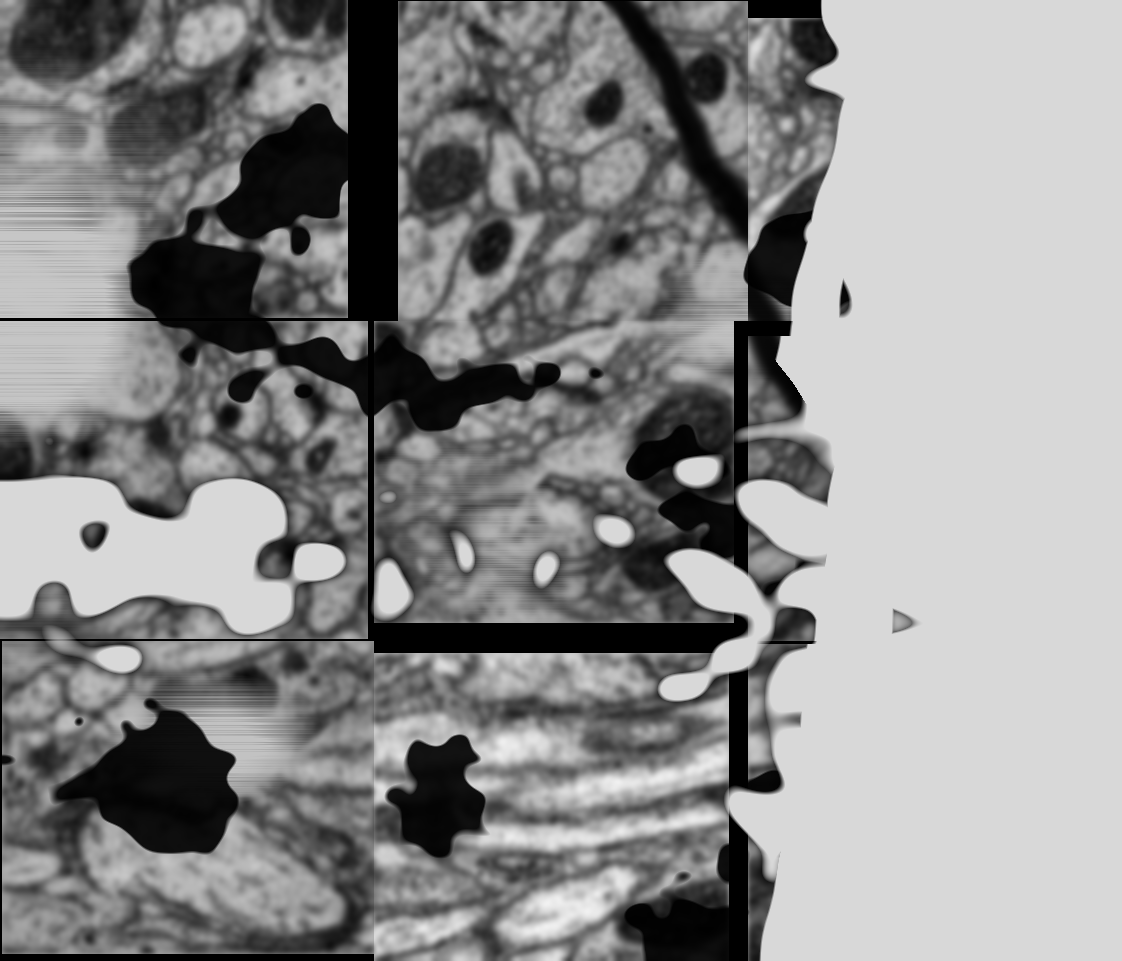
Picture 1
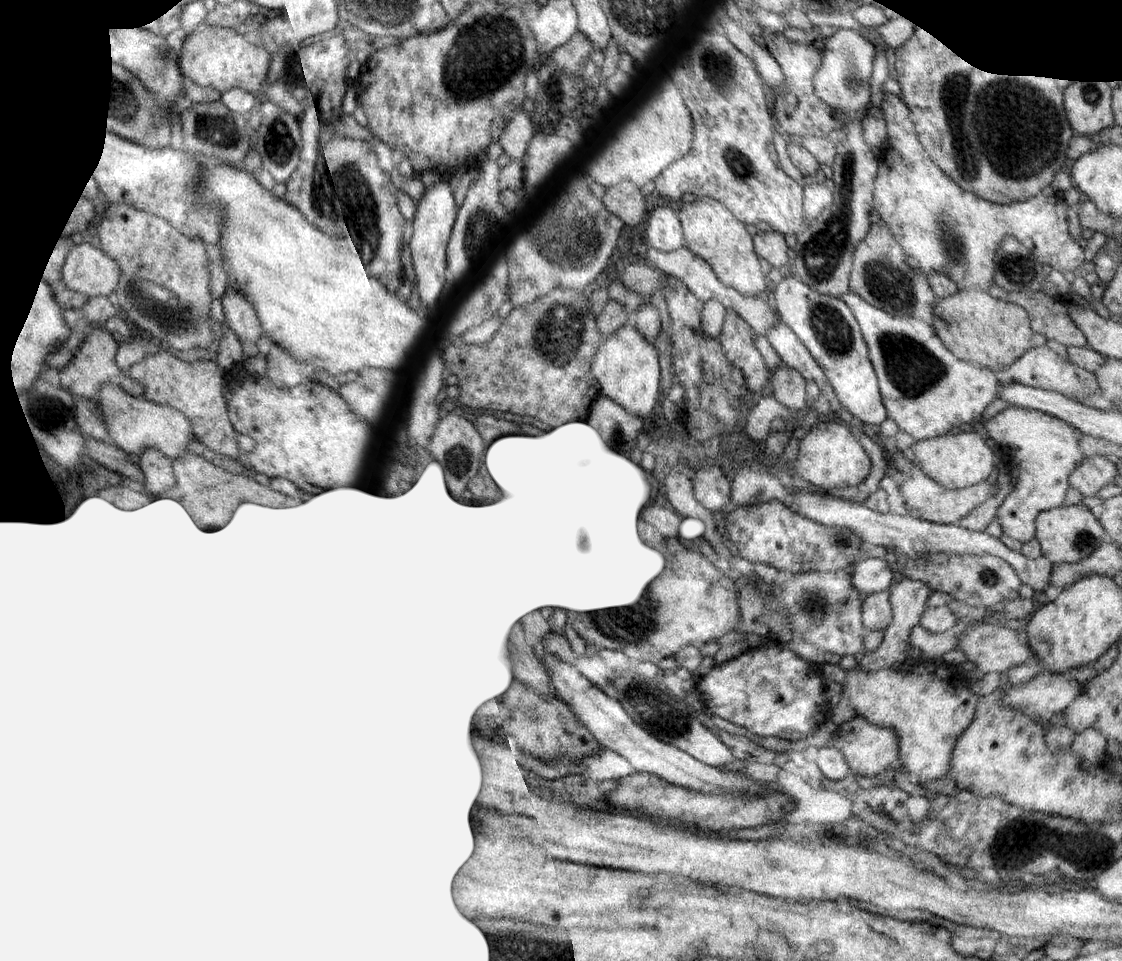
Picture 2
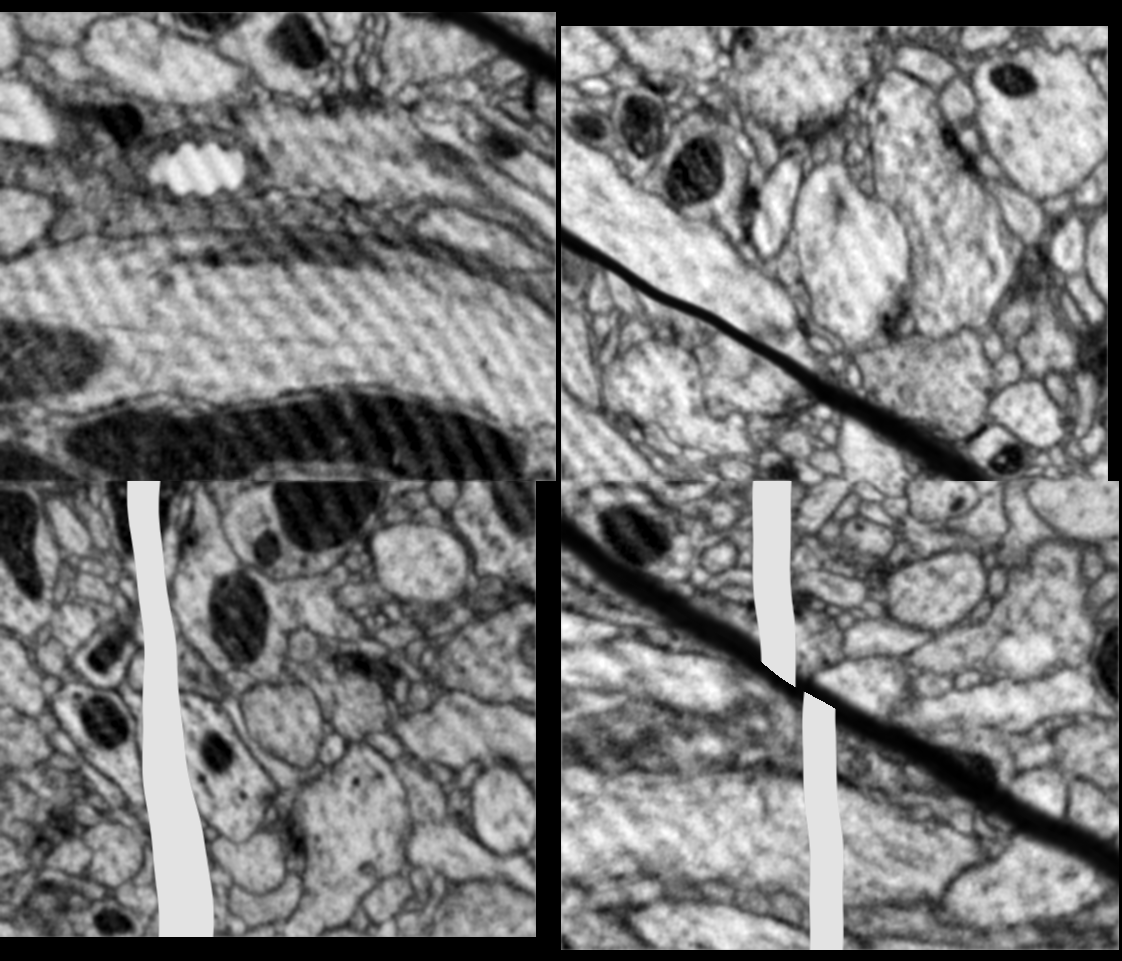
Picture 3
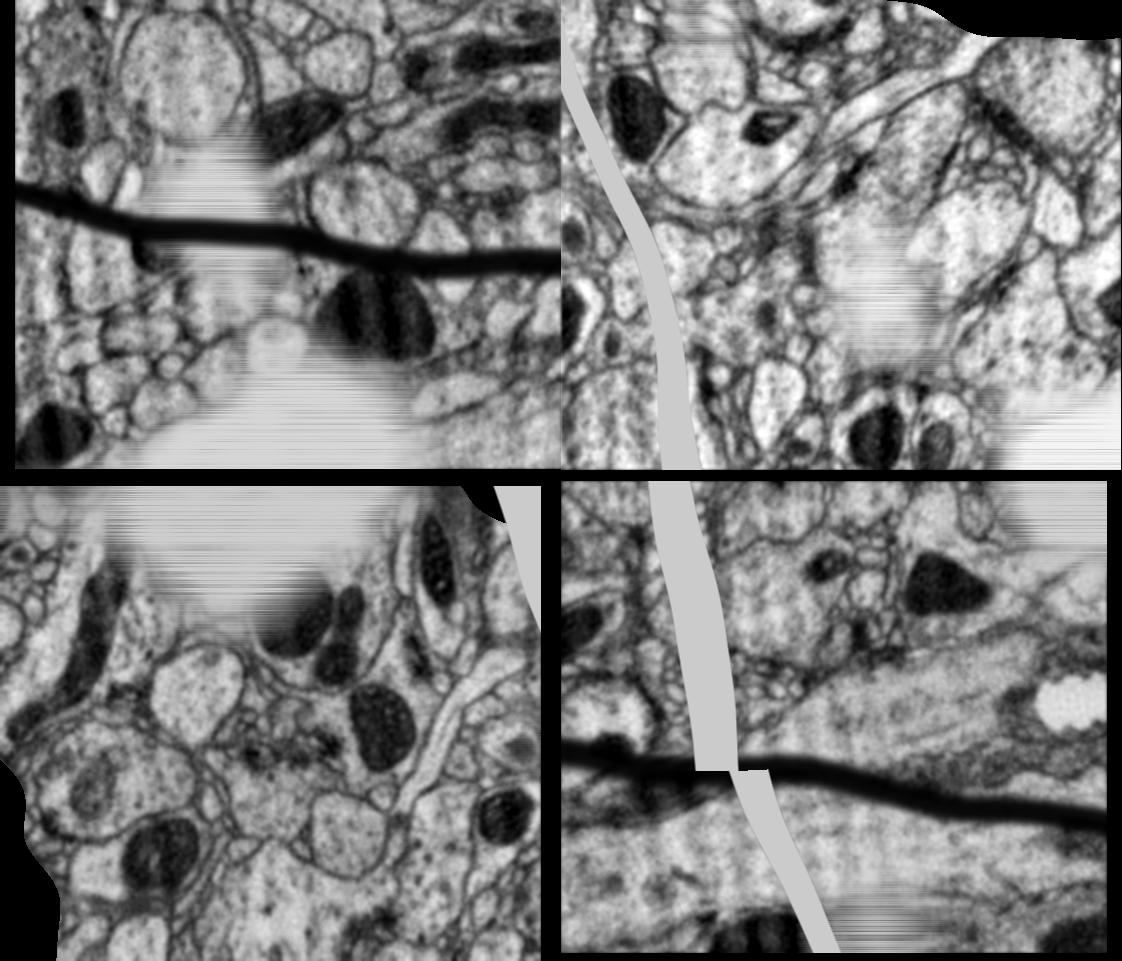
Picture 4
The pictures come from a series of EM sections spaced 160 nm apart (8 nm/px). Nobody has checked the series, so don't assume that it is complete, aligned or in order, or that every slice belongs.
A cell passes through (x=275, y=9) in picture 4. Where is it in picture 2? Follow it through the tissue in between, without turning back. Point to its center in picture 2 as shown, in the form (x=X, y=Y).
(x=1094, y=472)

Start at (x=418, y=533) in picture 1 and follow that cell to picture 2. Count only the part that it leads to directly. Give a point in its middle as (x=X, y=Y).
(x=908, y=597)

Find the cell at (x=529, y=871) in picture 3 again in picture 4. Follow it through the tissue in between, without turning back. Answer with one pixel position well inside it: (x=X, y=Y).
(x=132, y=15)

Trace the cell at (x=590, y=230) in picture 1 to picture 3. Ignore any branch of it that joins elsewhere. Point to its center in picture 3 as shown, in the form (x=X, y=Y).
(x=106, y=789)

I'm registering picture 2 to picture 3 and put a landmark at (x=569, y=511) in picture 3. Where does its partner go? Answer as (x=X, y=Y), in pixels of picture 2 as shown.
(x=739, y=583)

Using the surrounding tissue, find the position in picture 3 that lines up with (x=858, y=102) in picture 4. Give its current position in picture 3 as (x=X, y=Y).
(x=951, y=74)

